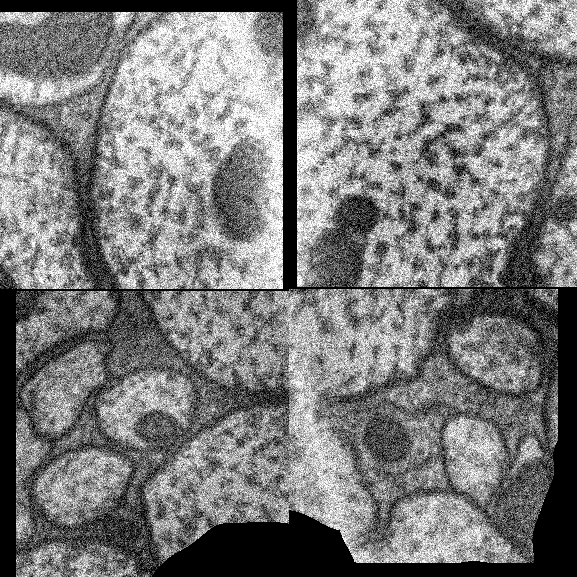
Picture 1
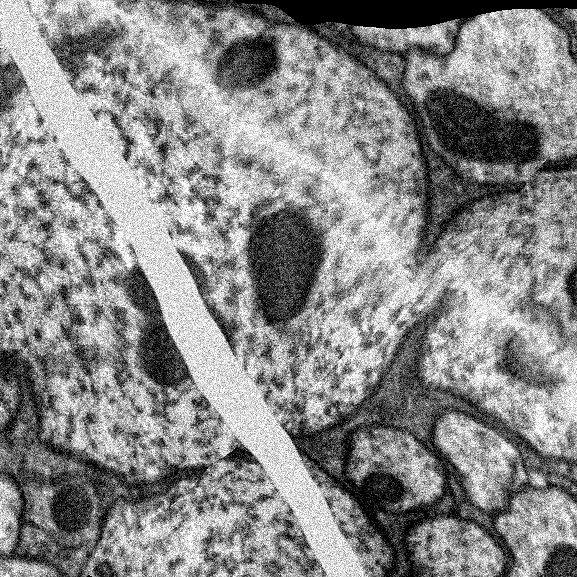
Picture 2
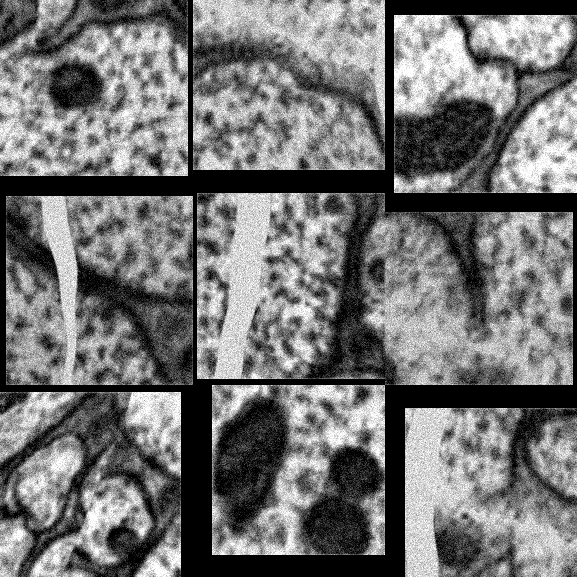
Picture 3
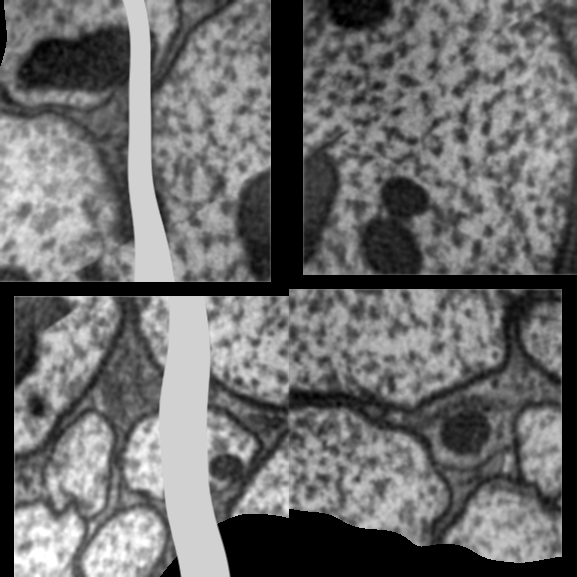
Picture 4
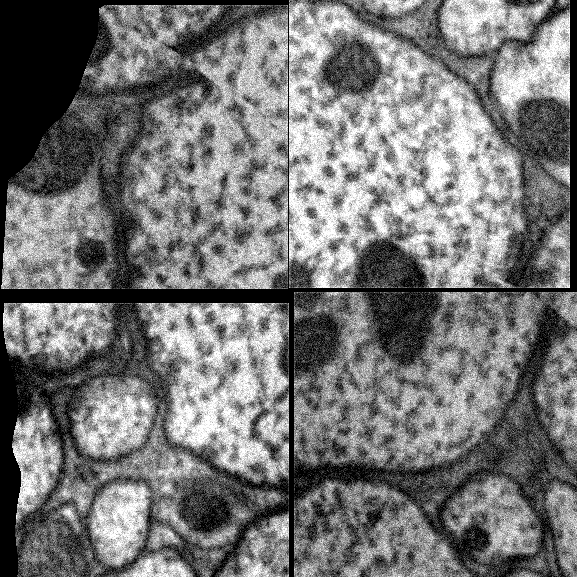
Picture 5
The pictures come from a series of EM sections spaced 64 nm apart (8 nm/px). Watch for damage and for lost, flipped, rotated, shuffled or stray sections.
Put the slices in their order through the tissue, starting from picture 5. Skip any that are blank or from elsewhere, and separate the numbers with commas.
5, 4, 3, 2, 1

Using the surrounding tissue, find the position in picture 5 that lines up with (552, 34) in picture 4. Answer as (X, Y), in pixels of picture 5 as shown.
(157, 110)

